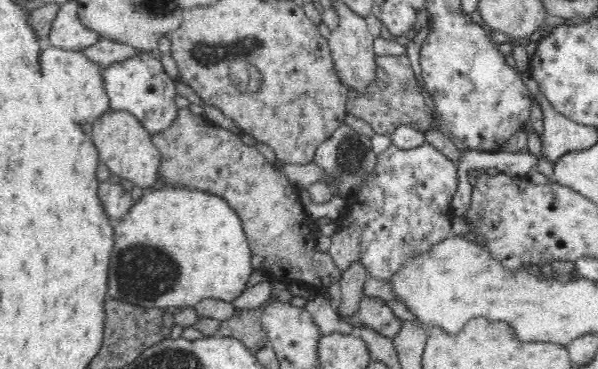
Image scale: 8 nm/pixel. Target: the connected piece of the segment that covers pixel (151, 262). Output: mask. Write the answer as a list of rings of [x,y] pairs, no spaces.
[[[173,187],[144,191],[129,213],[114,222],[114,243],[109,263],[109,295],[128,306],[178,310],[194,306],[202,299],[232,302],[251,276],[251,253],[241,220],[225,199],[198,189]]]

